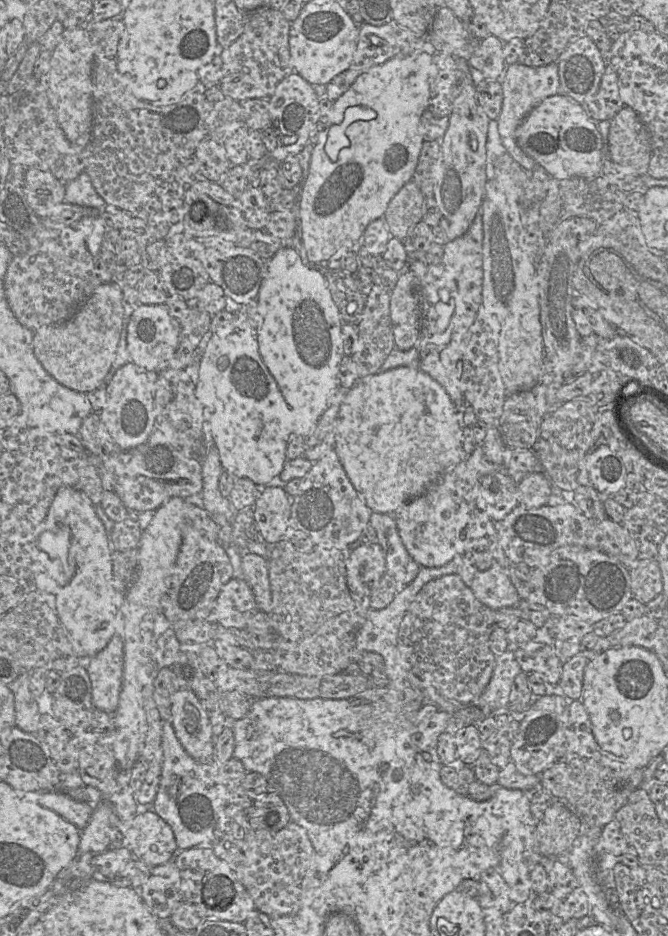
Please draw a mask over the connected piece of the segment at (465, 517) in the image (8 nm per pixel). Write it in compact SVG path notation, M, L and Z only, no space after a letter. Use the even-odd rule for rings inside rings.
M466 460L446 471L424 494L407 502L393 516L405 548L420 567L441 567L456 556L463 556L470 550L476 550L489 552L502 569L508 571L510 568L511 563L499 544L496 523L486 510L486 503L481 494L480 478L467 466Z

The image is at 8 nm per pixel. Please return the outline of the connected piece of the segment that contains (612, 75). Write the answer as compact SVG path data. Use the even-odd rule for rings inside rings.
M610 64L605 68L597 93L581 105L595 122L611 120L624 106L619 93L618 75Z

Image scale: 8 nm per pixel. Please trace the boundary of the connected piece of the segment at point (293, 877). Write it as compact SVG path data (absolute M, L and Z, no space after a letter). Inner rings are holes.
M170 720L162 721L162 749L162 772L152 808L171 827L178 850L211 847L213 853L229 865L238 881L246 888L255 910L269 917L297 913L320 886L317 854L305 829L292 821L277 832L254 829L248 821L246 809L228 801L230 789L224 779L222 764L214 759L206 762L194 760L178 741Z

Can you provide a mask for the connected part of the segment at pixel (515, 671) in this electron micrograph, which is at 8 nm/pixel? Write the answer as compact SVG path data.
M512 648L497 656L487 687L472 704L486 715L493 715L507 708L514 679L521 671Z

